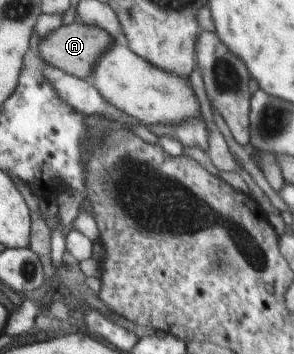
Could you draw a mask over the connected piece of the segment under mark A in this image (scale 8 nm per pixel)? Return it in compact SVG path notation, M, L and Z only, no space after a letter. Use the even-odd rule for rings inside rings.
M75 22L49 34L45 40L41 41L40 52L49 64L61 68L79 80L90 80L93 71L96 70L97 60L101 60L101 56L105 56L105 52L109 52L109 48L113 48L115 41L113 34L105 32L105 28Z

